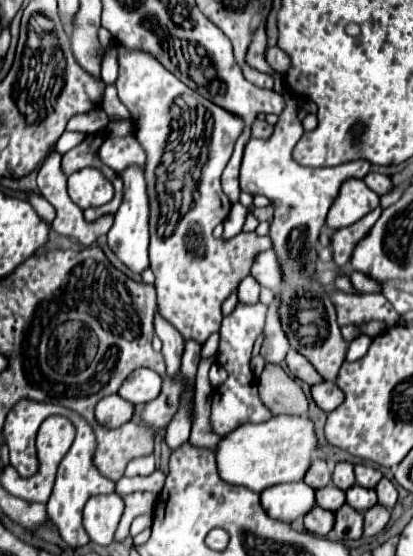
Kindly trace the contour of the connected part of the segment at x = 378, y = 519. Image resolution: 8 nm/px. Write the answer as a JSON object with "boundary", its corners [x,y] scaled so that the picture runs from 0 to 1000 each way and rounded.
{"boundary":[[[903,910],[898,917],[884,921],[884,960],[889,968],[908,964],[913,957],[923,957],[942,939],[942,917],[927,914],[927,910]]]}

